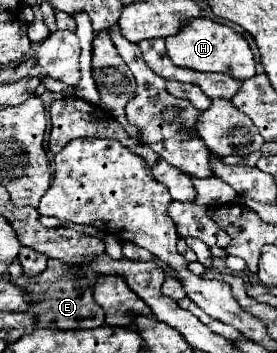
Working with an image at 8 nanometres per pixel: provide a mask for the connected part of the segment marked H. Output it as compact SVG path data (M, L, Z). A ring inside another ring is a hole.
M193 18L187 26L183 26L175 36L169 36L165 42L171 62L181 68L197 72L223 72L237 80L247 80L257 70L253 52L243 34L209 18Z

